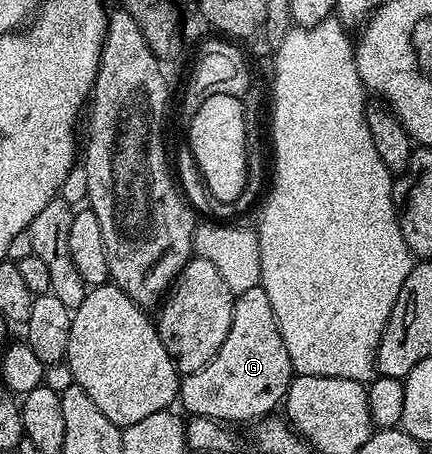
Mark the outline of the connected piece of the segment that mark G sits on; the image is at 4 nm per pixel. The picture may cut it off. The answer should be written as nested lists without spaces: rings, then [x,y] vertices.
[[[254,284],[239,291],[235,300],[230,332],[226,332],[222,348],[218,348],[214,360],[210,360],[206,368],[181,377],[178,402],[188,409],[189,415],[206,416],[225,424],[252,424],[269,417],[275,411],[272,409],[287,399],[294,371],[270,296],[266,296],[263,286]]]

